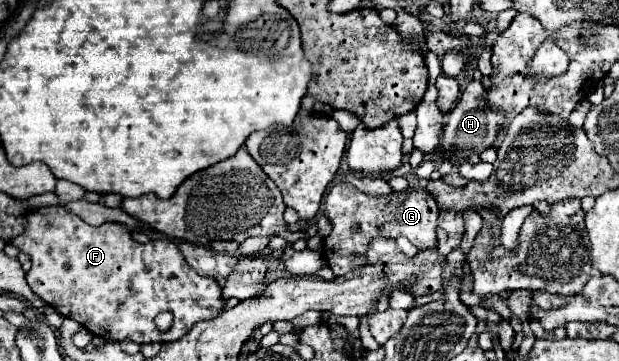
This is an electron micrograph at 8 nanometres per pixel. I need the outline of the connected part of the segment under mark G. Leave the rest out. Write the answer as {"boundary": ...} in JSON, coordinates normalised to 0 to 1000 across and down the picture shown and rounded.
{"boundary":[[[544,507],[525,546],[522,590],[538,618],[532,657],[522,662],[522,712],[544,767],[561,762],[570,740],[583,734],[596,668],[612,651],[625,662],[658,657],[677,690],[696,690],[706,679],[703,629],[709,579],[687,524],[658,518],[654,529],[632,535],[625,546],[596,546],[574,524],[567,507]]]}

